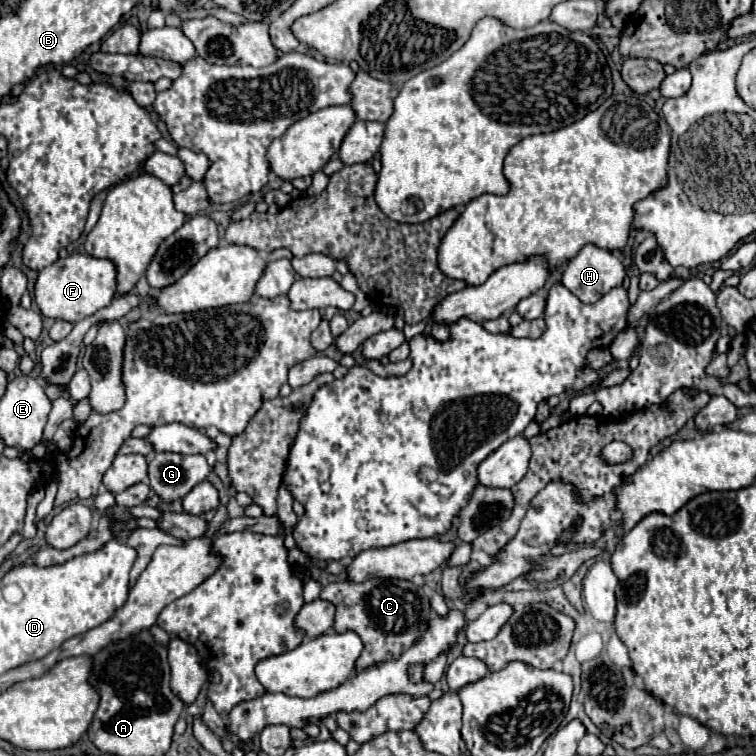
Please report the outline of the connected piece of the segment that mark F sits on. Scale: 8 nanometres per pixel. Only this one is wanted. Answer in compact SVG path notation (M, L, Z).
M69 254L63 260L43 268L35 284L35 302L43 316L67 322L79 322L85 316L109 306L117 292L117 268L113 260L93 258L89 254Z

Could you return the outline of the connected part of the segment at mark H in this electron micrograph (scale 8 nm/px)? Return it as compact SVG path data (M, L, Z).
M587 244L573 260L569 260L561 282L581 302L597 302L611 288L621 286L623 278L625 268L621 260L607 250Z

